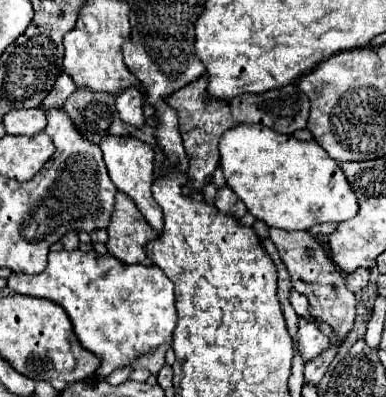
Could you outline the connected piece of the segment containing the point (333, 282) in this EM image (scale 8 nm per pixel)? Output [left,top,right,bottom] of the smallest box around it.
[269,227,357,345]

